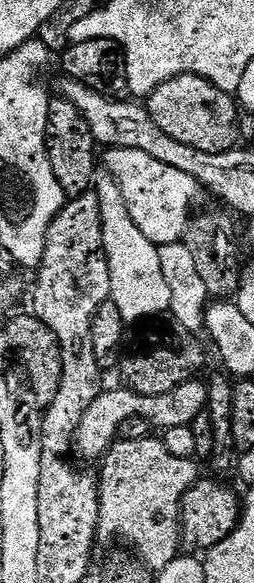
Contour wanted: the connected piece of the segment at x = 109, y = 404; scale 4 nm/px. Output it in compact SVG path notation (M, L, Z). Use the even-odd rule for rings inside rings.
M195 379L182 383L180 387L176 387L176 391L168 391L168 395L140 395L125 387L107 388L98 394L96 403L92 403L88 411L84 411L84 419L80 419L80 427L76 434L76 453L90 461L95 460L94 462L105 457L118 437L118 428L120 423L124 423L124 419L148 419L150 426L159 431L190 426L196 415L207 412L208 391L206 385L200 382L201 380Z

